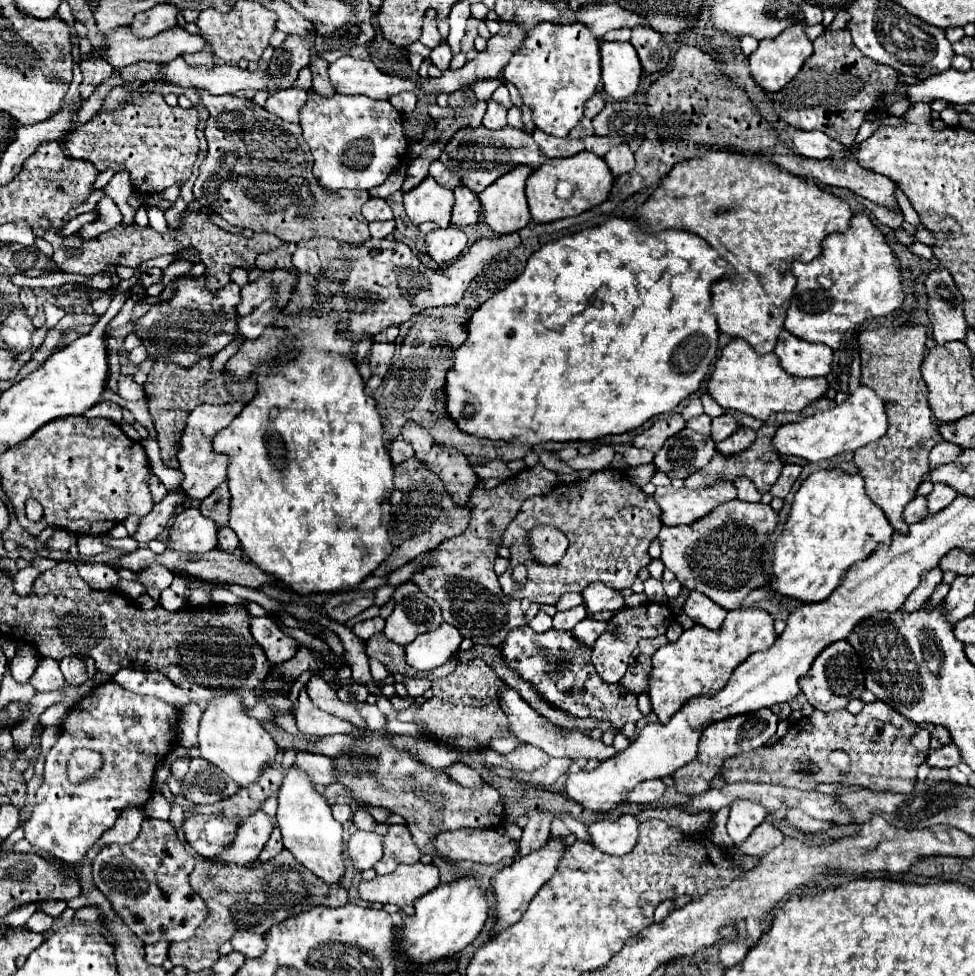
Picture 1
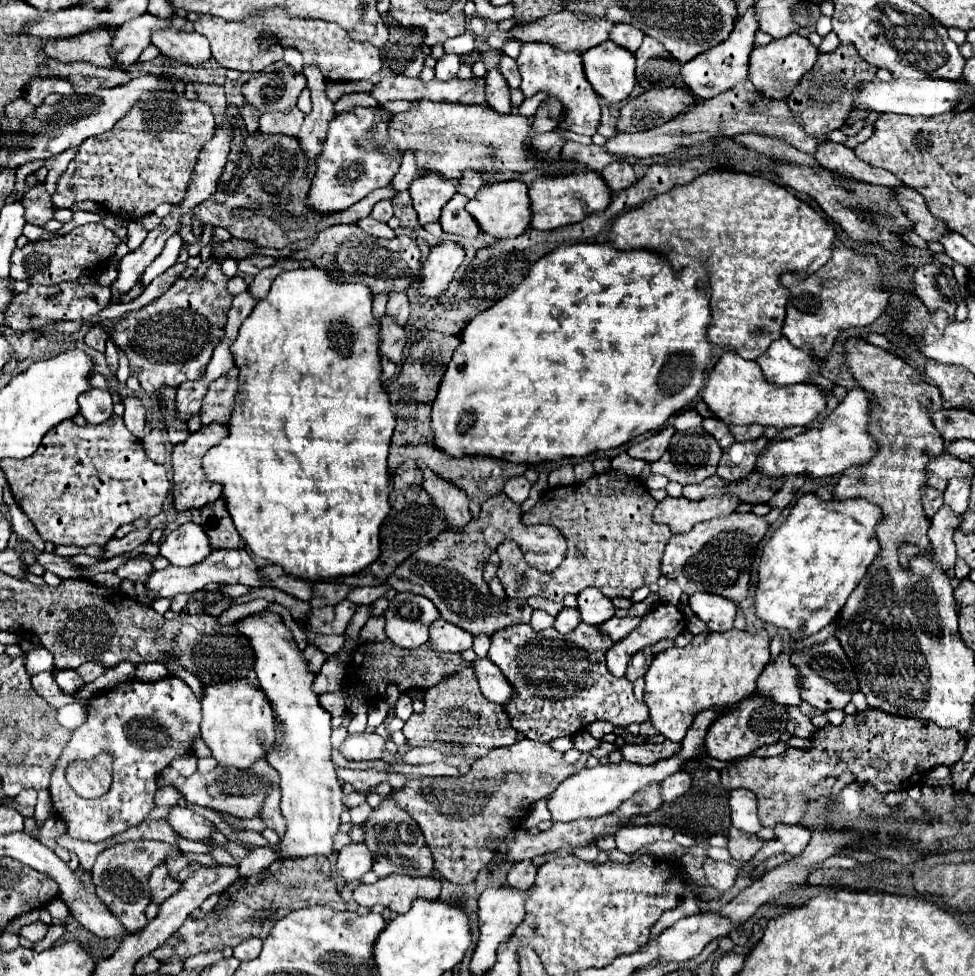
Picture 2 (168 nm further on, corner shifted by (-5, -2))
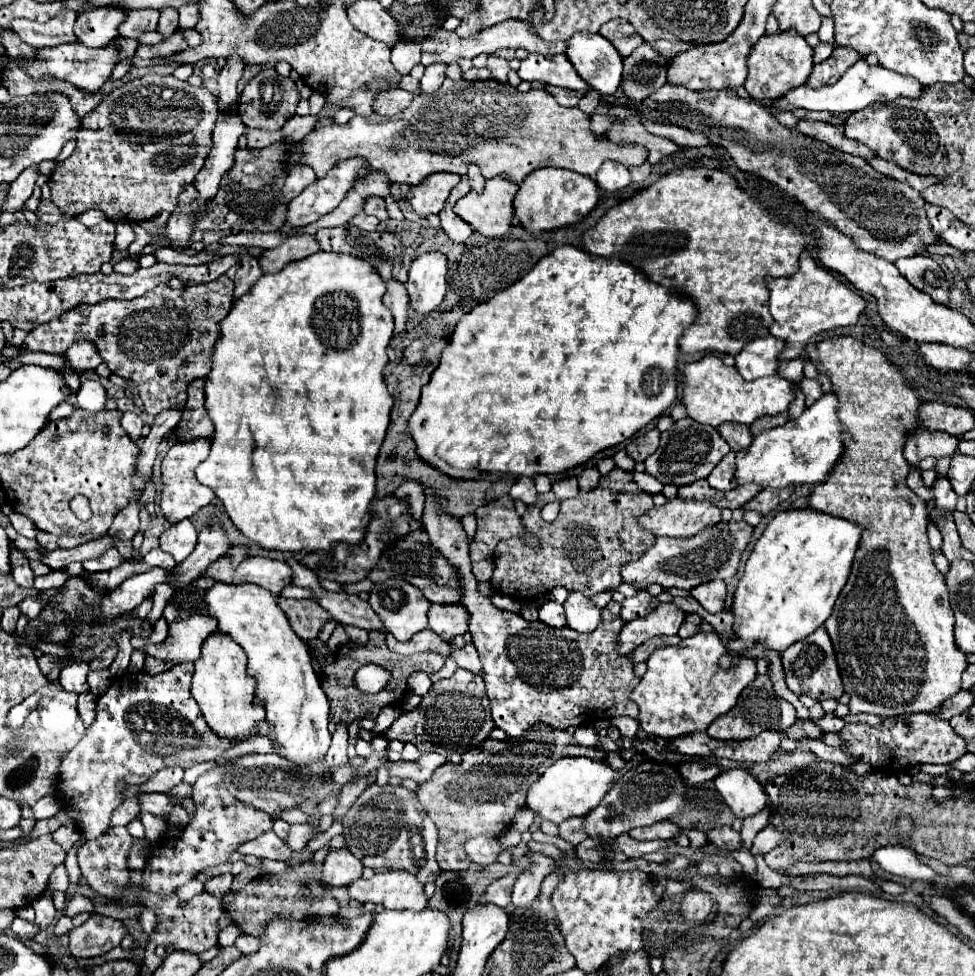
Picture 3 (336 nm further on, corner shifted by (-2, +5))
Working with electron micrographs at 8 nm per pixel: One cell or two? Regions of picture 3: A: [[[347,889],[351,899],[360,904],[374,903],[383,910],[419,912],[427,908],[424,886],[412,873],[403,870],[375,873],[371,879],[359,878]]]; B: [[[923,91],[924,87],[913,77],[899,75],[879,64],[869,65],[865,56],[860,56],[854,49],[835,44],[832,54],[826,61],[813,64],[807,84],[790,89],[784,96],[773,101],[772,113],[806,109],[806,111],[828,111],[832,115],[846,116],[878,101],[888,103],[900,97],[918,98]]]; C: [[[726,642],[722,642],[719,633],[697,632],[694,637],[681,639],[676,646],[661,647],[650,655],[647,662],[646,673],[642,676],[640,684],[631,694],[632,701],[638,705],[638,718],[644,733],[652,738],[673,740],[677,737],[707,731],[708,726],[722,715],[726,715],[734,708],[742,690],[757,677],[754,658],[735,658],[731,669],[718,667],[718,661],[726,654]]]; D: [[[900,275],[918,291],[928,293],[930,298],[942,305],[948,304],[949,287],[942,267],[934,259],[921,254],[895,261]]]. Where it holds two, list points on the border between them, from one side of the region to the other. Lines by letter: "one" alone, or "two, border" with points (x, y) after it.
A: one
B: two, border (861, 56), (833, 83), (821, 84), (816, 87), (807, 84)
C: one
D: one

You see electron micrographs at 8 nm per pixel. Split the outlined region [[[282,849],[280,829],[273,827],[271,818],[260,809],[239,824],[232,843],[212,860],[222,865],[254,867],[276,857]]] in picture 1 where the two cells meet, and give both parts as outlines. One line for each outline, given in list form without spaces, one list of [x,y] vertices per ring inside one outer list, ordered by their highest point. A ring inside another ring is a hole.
[[[260,809],[243,824],[239,824],[232,843],[229,843],[228,847],[221,850],[212,860],[222,865],[249,865],[257,860],[272,832],[271,818]]]
[[[273,827],[273,832],[268,839],[268,842],[262,847],[262,851],[260,851],[257,860],[252,861],[252,863],[249,864],[249,867],[254,867],[255,864],[271,860],[274,856],[276,857],[282,849],[284,849],[284,845],[282,843],[280,829],[278,827]]]

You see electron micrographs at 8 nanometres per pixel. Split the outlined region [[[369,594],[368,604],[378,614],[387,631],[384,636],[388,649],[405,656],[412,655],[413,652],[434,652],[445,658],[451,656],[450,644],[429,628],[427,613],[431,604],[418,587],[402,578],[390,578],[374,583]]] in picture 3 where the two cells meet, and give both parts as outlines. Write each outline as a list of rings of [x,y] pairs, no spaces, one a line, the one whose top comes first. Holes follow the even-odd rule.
[[[390,578],[389,580],[374,583],[369,594],[368,604],[378,614],[378,618],[384,624],[386,631],[392,634],[397,641],[406,642],[415,633],[429,628],[427,613],[431,604],[418,587],[403,581],[402,578]]]
[[[430,628],[415,633],[413,637],[406,642],[397,641],[396,638],[388,632],[385,633],[384,636],[388,649],[400,655],[408,656],[412,655],[413,652],[434,652],[445,658],[451,656],[450,644],[443,641],[437,633],[434,633]]]

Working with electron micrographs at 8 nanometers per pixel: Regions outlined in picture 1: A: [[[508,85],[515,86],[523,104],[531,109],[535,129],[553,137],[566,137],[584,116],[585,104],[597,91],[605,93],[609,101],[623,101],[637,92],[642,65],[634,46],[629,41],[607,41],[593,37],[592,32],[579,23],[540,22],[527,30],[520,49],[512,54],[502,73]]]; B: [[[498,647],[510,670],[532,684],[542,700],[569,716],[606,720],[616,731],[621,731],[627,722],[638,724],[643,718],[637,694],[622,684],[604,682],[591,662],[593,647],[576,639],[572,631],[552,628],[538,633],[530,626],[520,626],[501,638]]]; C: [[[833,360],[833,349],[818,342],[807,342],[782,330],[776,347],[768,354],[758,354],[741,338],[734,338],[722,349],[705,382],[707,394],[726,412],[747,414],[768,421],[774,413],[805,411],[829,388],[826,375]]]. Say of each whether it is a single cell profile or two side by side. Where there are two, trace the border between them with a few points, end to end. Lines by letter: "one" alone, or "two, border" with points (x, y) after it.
A: two, border (601, 39), (598, 47), (600, 89)
B: one
C: two, border (773, 352), (776, 361), (785, 373), (802, 378), (825, 377)

